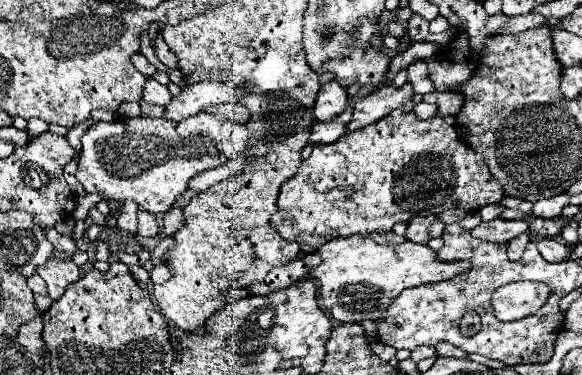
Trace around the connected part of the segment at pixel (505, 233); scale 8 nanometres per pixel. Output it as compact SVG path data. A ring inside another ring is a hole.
M496 218L490 222L482 222L472 230L472 236L478 240L488 240L488 242L508 242L514 236L528 232L528 222L526 220L504 220Z

